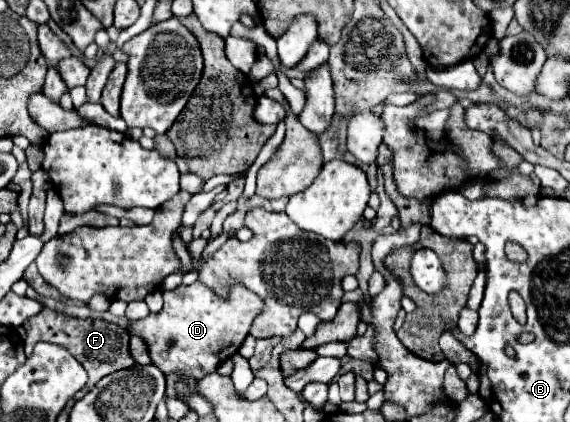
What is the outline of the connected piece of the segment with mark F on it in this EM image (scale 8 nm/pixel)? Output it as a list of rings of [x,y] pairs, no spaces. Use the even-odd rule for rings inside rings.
[[[44,309],[34,317],[28,317],[28,321],[24,321],[24,329],[28,333],[26,341],[24,341],[24,349],[26,355],[30,355],[30,351],[34,349],[34,345],[38,341],[50,341],[60,343],[62,347],[66,347],[78,361],[80,365],[86,369],[88,373],[88,383],[84,389],[94,389],[94,385],[106,377],[108,373],[120,371],[120,369],[130,369],[136,365],[136,361],[132,361],[130,349],[128,349],[128,341],[130,341],[130,333],[128,329],[116,325],[116,323],[108,323],[106,319],[80,319],[80,317],[72,317],[60,311],[52,311],[52,309]]]

